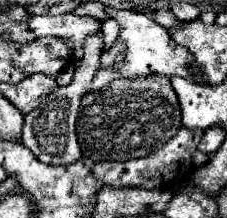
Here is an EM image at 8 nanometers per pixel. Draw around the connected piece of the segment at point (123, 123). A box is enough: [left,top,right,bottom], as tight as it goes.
[77,74,181,162]

